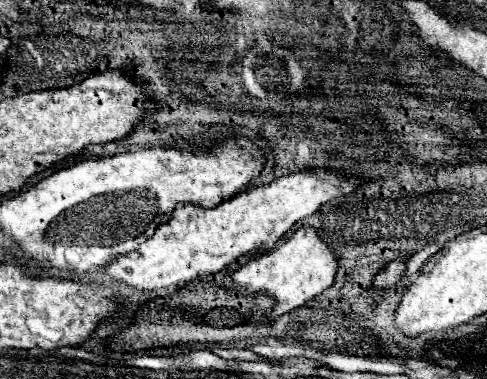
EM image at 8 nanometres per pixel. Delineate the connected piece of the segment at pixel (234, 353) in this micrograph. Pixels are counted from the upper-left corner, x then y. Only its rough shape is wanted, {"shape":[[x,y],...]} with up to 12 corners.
{"shape":[[212,346],[220,358],[258,362],[260,358],[250,350]]}

